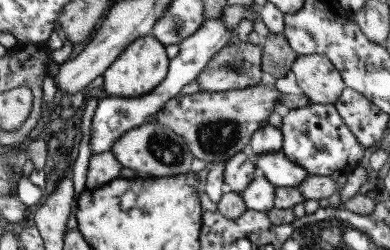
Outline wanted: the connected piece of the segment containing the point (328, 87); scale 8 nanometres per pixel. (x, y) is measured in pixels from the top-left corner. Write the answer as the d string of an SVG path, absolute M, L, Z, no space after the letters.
M298 55L290 70L295 76L298 90L313 104L332 104L345 87L339 72L323 55Z

